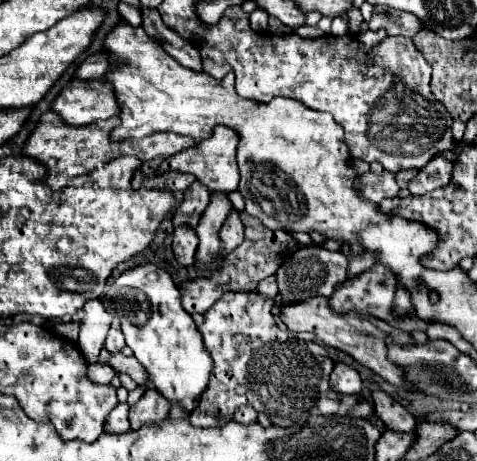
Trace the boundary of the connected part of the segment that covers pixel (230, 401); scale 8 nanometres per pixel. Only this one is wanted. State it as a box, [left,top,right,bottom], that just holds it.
[188,292,374,428]

